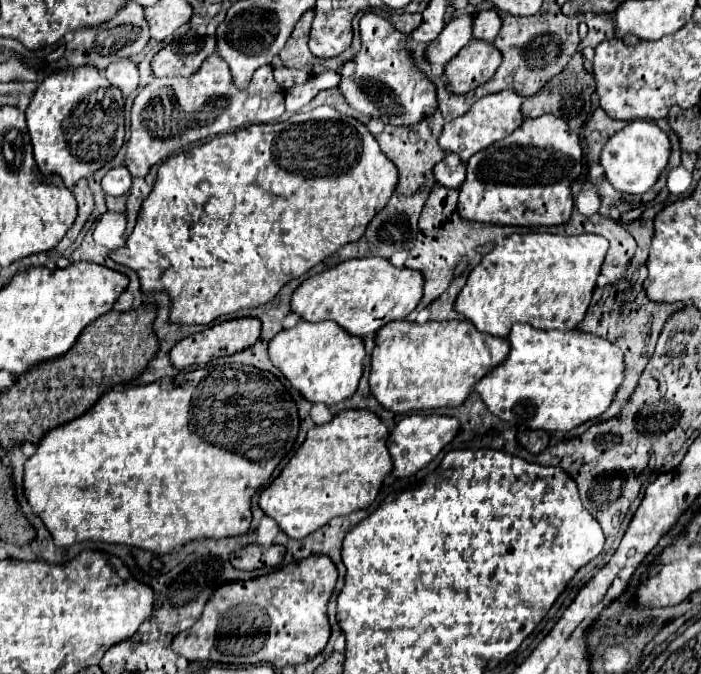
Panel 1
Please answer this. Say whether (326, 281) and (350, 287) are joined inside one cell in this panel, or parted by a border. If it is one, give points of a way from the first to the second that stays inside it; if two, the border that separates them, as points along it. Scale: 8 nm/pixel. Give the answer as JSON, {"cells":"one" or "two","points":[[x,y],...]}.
{"cells":"one","points":[[338,283]]}

